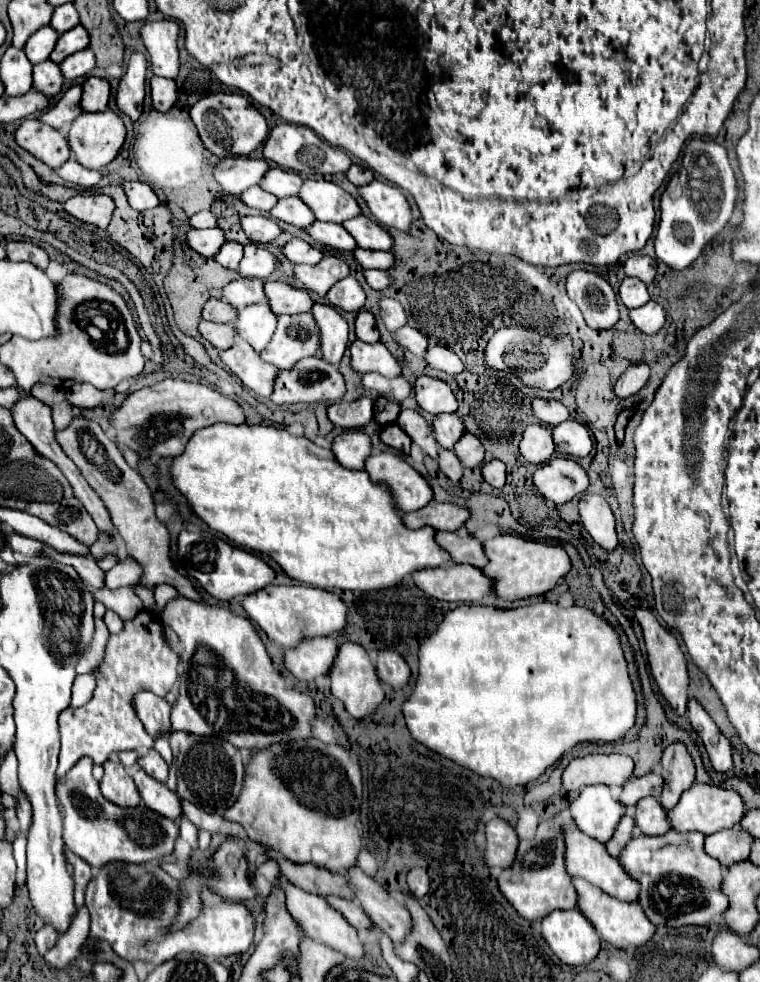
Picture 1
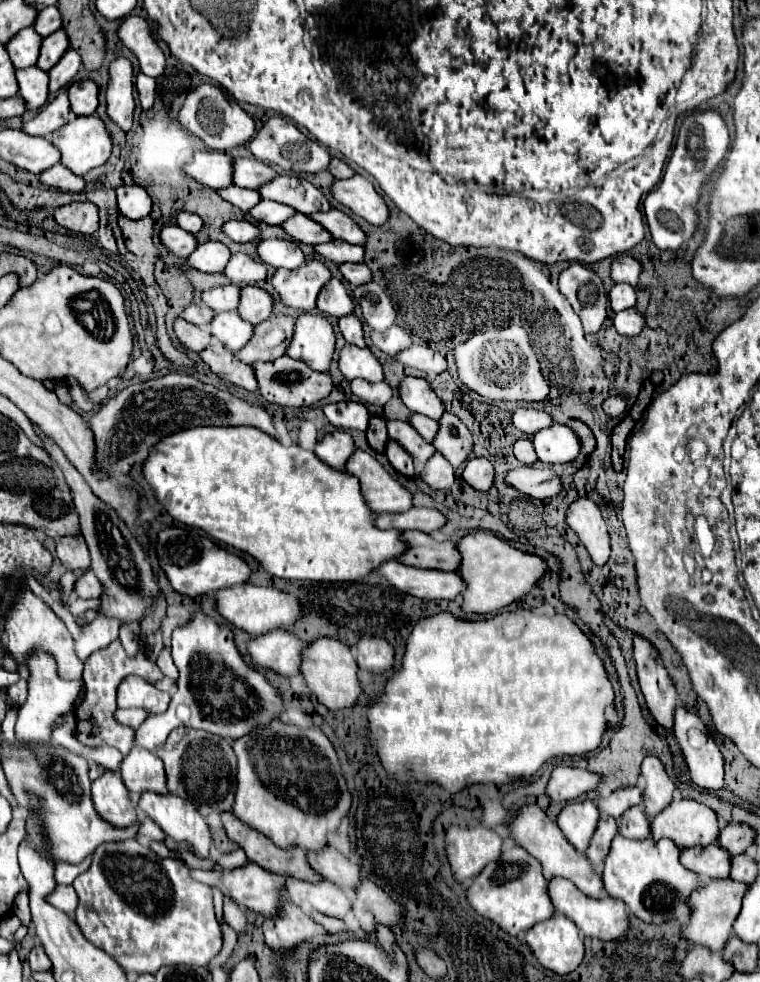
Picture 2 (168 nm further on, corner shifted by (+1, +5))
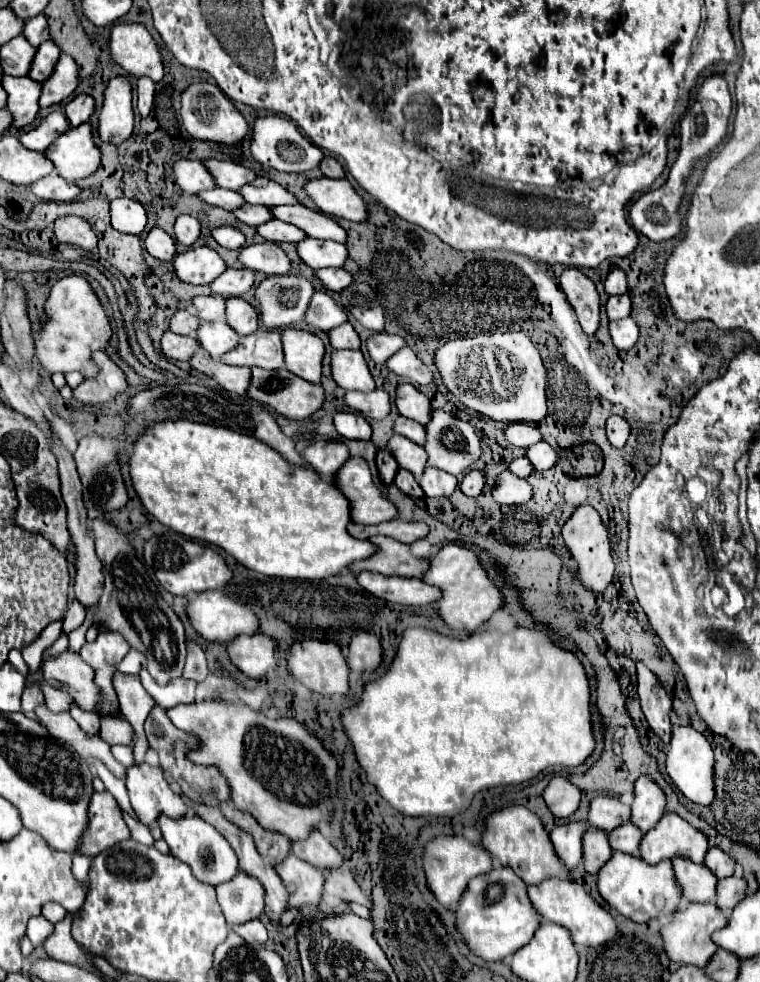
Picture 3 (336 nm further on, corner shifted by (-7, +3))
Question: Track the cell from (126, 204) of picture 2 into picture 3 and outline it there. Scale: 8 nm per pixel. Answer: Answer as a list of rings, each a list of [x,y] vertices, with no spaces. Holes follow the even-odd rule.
[[[114,199],[110,203],[110,223],[126,235],[140,235],[146,227],[146,211],[134,199]]]

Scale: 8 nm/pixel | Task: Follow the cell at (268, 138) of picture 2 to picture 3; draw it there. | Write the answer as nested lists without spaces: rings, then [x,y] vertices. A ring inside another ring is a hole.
[[[278,115],[254,121],[250,131],[250,151],[252,151],[252,157],[264,167],[272,167],[286,173],[302,173],[302,171],[314,169],[320,165],[324,157],[324,153],[316,145],[312,145],[292,121]]]

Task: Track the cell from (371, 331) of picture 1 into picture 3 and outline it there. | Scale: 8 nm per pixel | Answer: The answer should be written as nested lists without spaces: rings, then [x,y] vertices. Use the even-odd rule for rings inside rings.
[[[344,323],[336,329],[330,329],[328,339],[334,349],[360,349],[360,339],[350,323]]]

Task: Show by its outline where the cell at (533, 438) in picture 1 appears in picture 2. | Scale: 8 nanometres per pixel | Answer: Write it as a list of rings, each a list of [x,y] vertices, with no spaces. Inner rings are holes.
[[[518,439],[516,443],[514,443],[514,455],[516,455],[516,459],[520,461],[520,463],[524,463],[524,465],[534,465],[536,461],[538,461],[538,457],[534,455],[534,443],[532,443],[532,439]]]

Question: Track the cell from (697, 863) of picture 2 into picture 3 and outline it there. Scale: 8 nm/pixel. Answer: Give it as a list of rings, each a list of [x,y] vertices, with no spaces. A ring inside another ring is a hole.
[[[682,857],[672,859],[674,877],[678,879],[678,885],[682,889],[682,897],[688,901],[712,901],[716,895],[716,877],[706,869],[704,863],[696,865],[692,861],[686,861]]]

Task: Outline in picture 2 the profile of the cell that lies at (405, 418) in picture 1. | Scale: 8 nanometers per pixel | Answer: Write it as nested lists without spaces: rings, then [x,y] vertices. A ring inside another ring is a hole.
[[[388,421],[388,437],[398,441],[412,457],[416,463],[426,463],[430,455],[434,455],[434,445],[426,443],[414,427],[410,427],[408,421]]]

